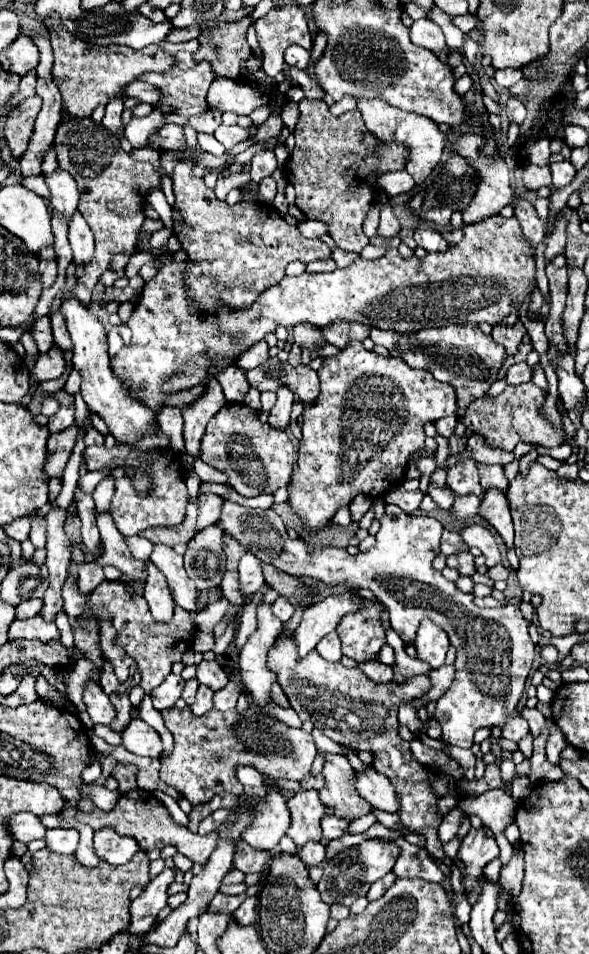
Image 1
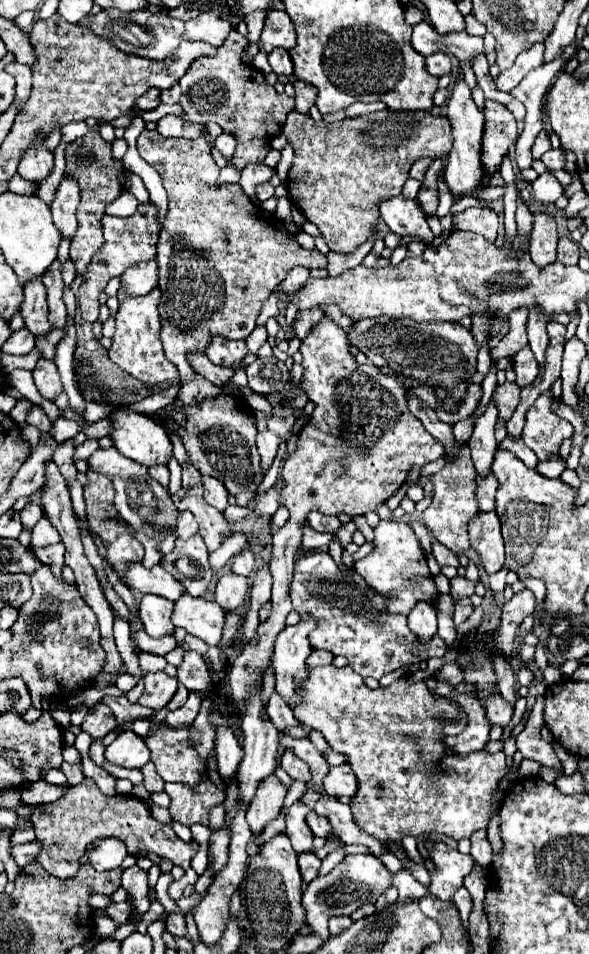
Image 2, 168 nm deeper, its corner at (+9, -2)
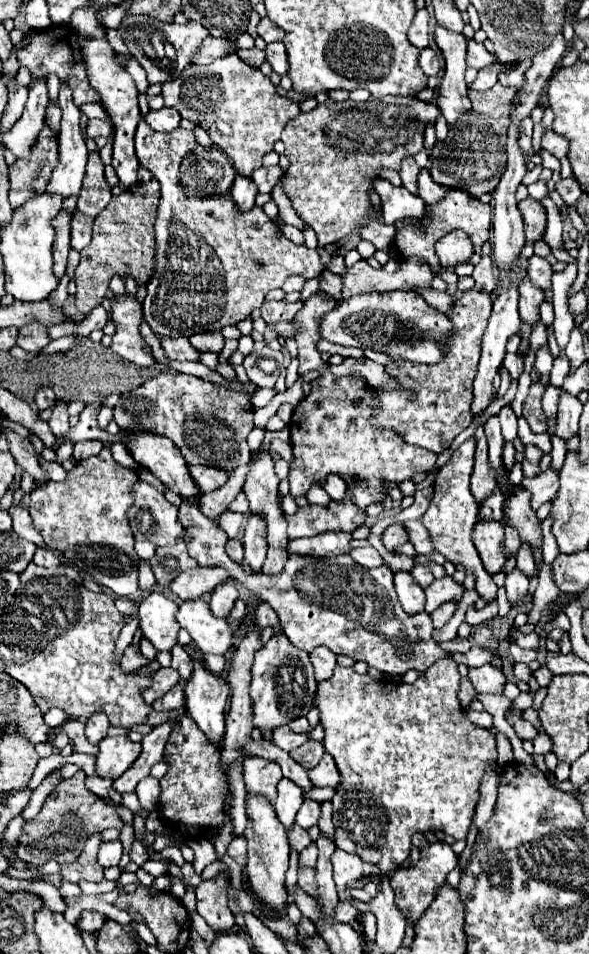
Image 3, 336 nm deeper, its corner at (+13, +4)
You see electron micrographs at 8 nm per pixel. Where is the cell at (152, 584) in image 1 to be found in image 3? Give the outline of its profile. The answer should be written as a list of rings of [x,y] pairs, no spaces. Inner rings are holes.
[[[151,591],[139,605],[143,635],[157,651],[171,651],[171,647],[177,645],[181,627],[175,619],[175,611],[175,601],[165,597],[161,591]]]

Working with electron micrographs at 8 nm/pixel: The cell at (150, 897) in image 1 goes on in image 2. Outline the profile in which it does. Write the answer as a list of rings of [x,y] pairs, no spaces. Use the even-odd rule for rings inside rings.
[[[123,901],[120,903],[109,903],[107,905],[107,911],[109,911],[111,918],[121,926],[129,921],[132,909],[129,901]]]

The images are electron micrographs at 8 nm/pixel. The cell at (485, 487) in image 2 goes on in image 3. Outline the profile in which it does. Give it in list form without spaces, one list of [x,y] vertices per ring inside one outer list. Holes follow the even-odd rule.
[[[495,489],[493,495],[483,501],[481,511],[479,511],[479,519],[501,521],[501,517],[503,517],[503,493],[501,493],[501,489]]]

